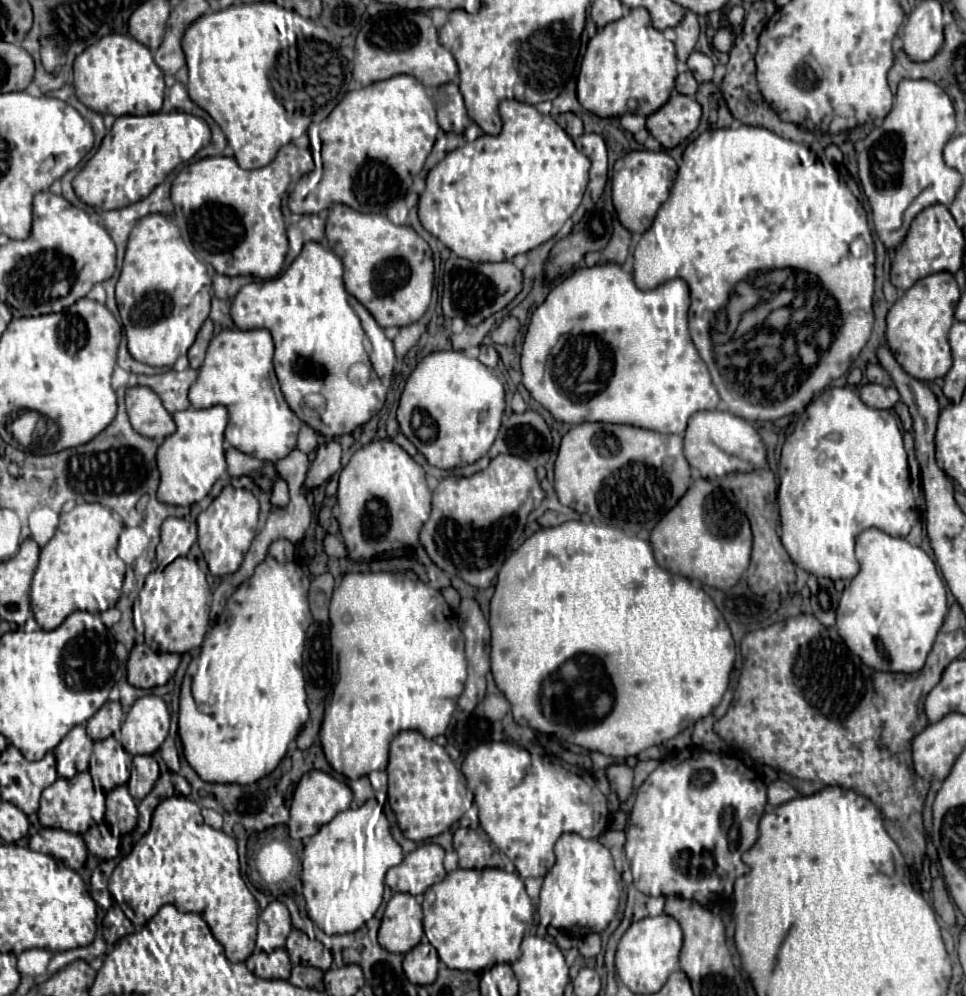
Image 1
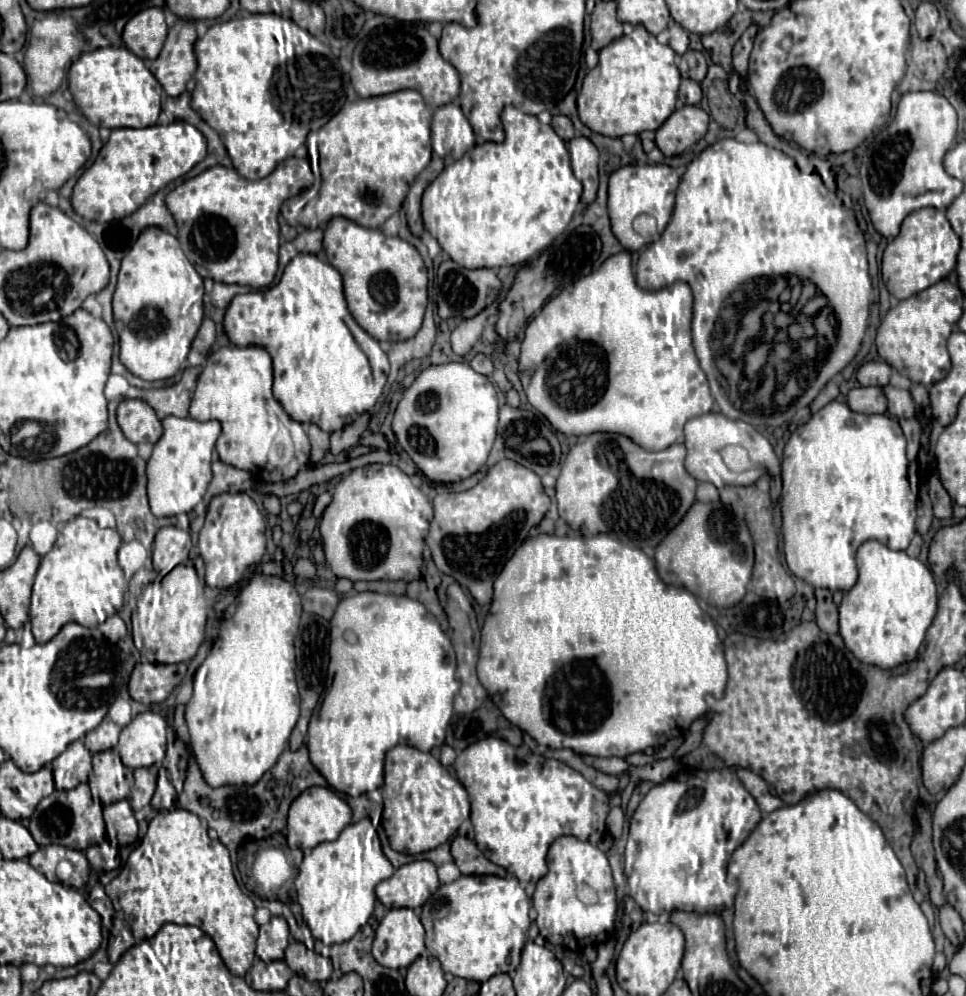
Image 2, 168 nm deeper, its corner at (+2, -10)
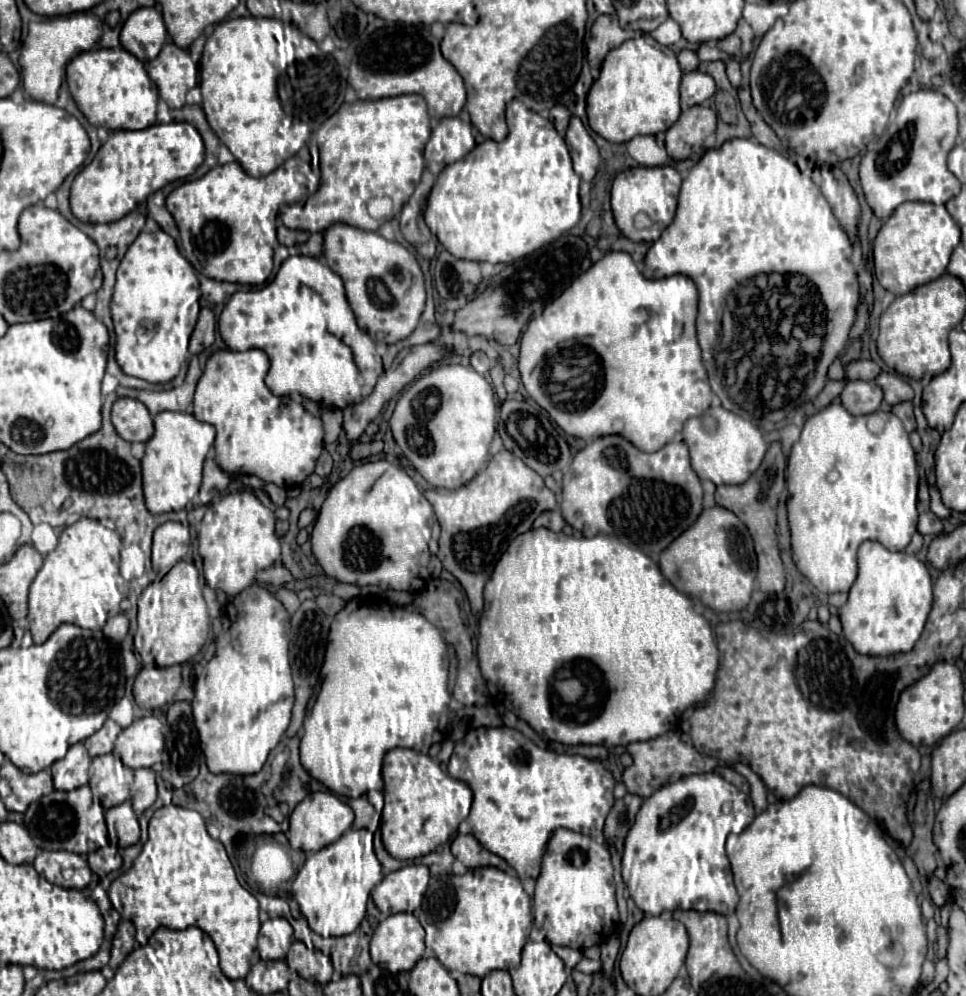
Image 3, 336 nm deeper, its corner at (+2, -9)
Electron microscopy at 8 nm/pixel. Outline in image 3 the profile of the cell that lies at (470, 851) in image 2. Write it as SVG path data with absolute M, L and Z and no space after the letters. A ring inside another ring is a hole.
M457 835L453 839L453 843L451 843L451 853L467 869L475 869L475 867L497 867L497 869L503 869L505 873L509 873L509 865L501 857L497 857L495 853L483 849L473 835Z

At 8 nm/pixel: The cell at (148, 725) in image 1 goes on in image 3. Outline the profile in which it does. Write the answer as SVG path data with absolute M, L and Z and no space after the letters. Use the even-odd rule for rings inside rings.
M157 717L135 719L127 729L123 729L115 741L115 753L121 757L123 765L131 769L151 767L161 763L165 749L163 725Z

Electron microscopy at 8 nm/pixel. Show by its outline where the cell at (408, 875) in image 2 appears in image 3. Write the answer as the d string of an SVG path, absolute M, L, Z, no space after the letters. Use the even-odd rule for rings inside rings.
M407 865L383 877L383 881L371 891L377 909L385 915L415 911L429 885L427 865Z

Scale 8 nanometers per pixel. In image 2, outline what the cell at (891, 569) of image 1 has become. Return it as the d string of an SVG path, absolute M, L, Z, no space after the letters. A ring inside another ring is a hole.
M867 540L857 550L857 584L839 605L839 634L861 662L895 668L915 660L925 632L937 612L937 588L931 570L905 552L893 552L877 540Z

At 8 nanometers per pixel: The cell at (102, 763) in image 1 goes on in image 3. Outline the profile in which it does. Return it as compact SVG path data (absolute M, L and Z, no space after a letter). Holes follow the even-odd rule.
M115 753L93 758L88 784L92 793L99 793L103 809L121 805L131 797L131 783L127 773L127 767Z

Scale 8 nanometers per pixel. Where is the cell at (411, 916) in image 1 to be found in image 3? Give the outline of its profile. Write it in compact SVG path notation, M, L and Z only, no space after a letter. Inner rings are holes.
M393 913L377 925L375 935L371 939L371 959L381 969L387 969L391 973L411 971L415 963L423 957L423 953L425 953L425 929L413 917L413 913Z

